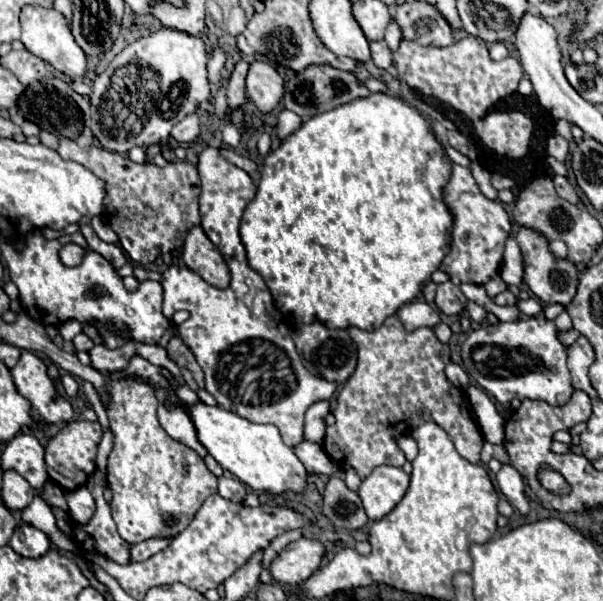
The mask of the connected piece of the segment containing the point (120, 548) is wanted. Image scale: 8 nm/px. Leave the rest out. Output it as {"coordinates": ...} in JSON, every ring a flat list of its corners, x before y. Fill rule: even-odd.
{"coordinates":[[94,471,92,473,92,497,96,501,96,513,92,517,92,521,84,523,84,525,72,525,72,537,74,537,74,543,78,549,82,551,96,551,96,553,102,553,106,555,108,559,124,565,128,563,128,543,124,543,124,539,118,535,116,531,116,525,112,521,112,515,110,515,110,505,108,501,104,499,102,491,104,491,104,483,106,483,106,475,102,471]]}

